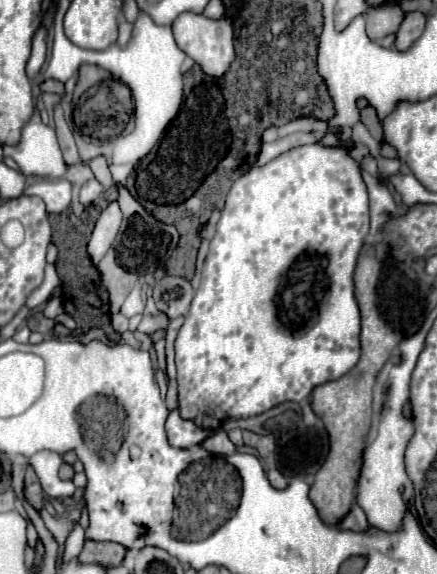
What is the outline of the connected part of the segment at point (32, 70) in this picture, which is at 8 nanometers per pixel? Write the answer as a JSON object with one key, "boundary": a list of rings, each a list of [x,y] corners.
{"boundary":[[[41,27],[41,29],[35,33],[35,37],[33,37],[31,57],[29,57],[29,61],[27,61],[27,75],[29,75],[31,79],[35,79],[35,77],[39,75],[39,69],[41,69],[41,65],[43,65],[43,61],[45,61],[45,53],[47,53],[45,35],[47,35],[47,31]]]}

